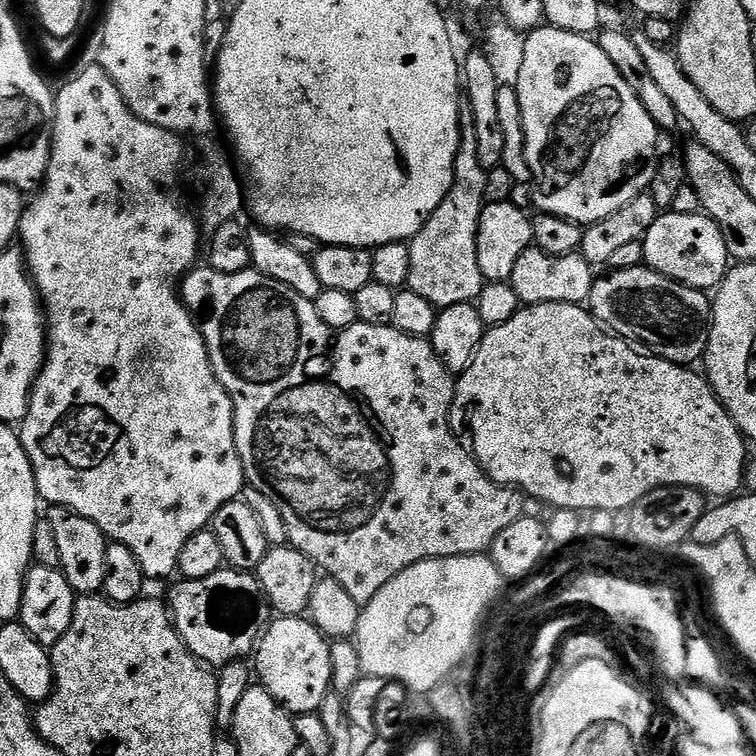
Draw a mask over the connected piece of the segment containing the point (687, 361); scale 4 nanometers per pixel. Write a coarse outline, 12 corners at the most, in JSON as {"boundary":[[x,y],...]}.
{"boundary":[[647,266],[586,301],[605,328],[675,364],[708,349],[701,289]]}

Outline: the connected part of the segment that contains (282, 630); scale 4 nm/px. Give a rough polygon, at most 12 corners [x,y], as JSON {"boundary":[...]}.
{"boundary":[[280,616],[255,649],[259,683],[289,712],[333,691],[329,637]]}

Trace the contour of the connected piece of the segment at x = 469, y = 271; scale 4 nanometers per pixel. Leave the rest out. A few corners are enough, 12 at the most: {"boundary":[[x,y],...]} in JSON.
{"boundary":[[456,158],[442,206],[413,236],[407,287],[437,309],[471,304],[484,200],[479,160]]}

